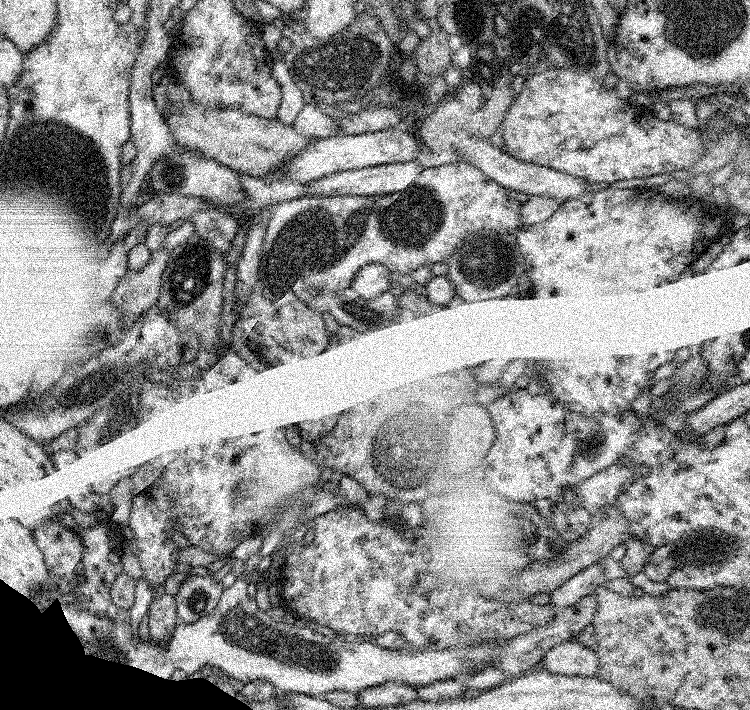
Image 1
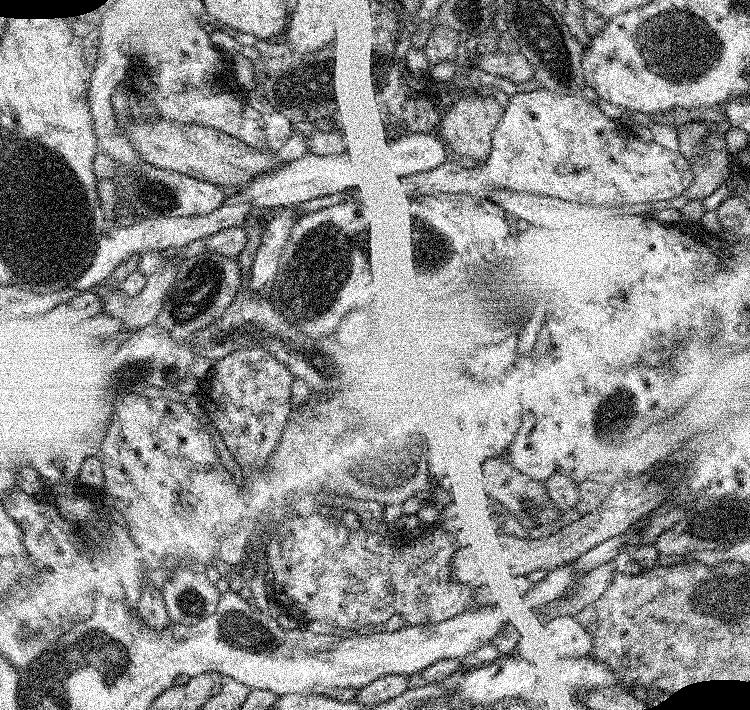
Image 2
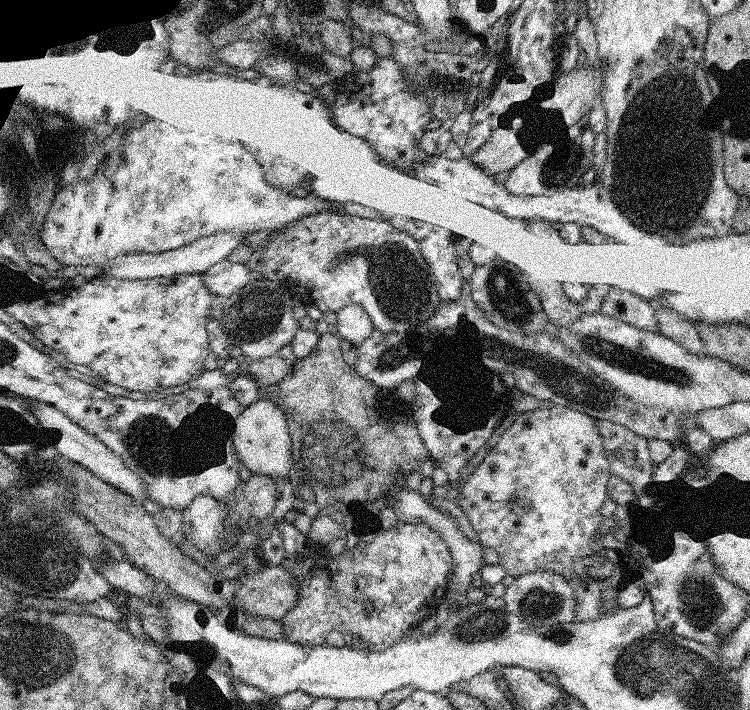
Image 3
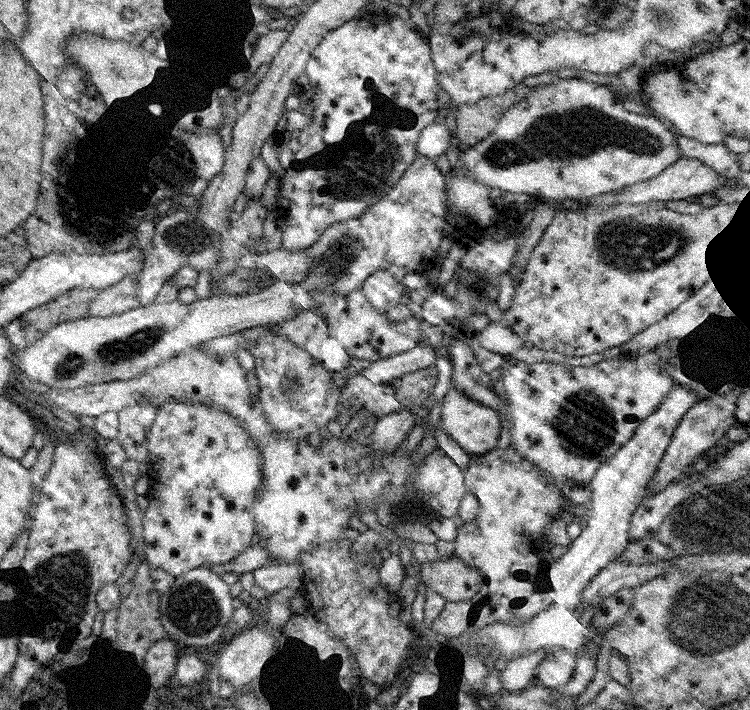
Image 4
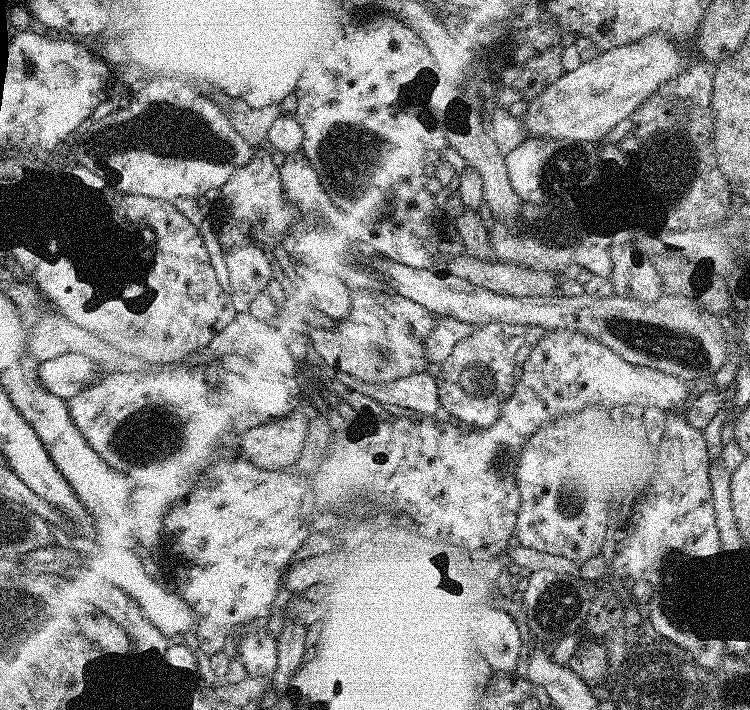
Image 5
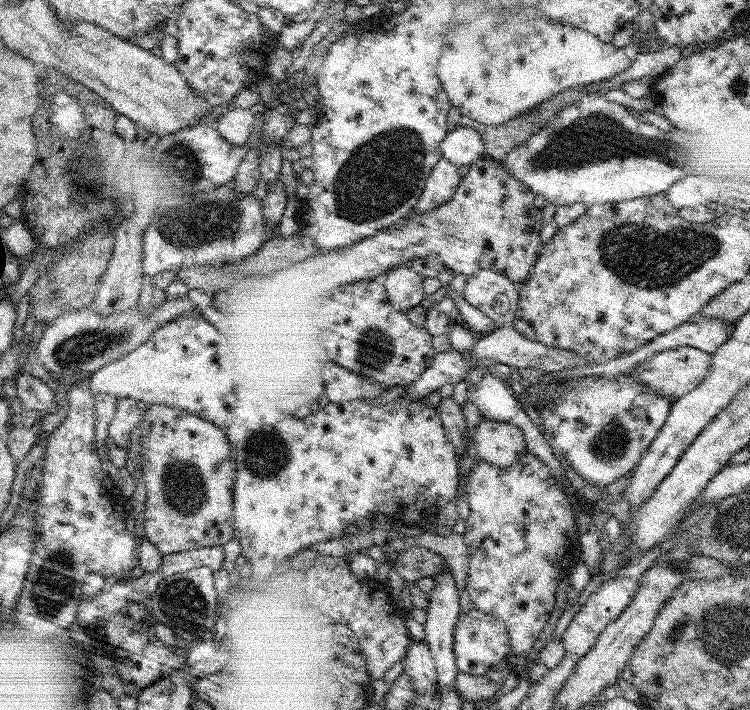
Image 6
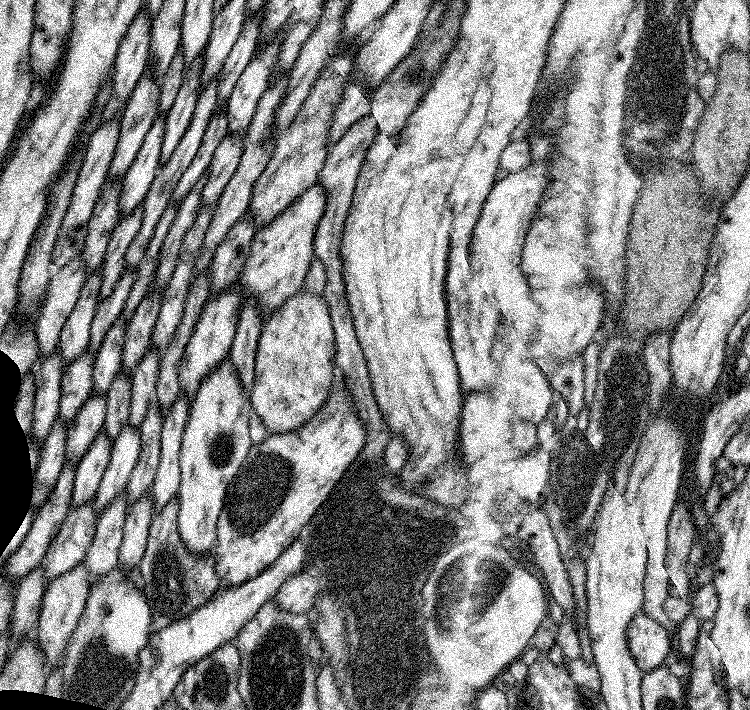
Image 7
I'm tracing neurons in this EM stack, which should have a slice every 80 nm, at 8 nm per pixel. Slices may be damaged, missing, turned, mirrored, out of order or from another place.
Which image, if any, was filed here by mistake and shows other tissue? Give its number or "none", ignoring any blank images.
7

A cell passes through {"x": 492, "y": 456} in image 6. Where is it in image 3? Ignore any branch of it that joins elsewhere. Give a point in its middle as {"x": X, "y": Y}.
{"x": 259, "y": 436}

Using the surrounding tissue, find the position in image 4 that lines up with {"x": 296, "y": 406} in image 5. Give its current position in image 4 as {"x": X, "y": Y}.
{"x": 457, "y": 393}

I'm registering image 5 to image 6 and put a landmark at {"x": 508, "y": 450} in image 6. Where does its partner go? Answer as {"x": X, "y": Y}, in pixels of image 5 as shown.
{"x": 254, "y": 455}

